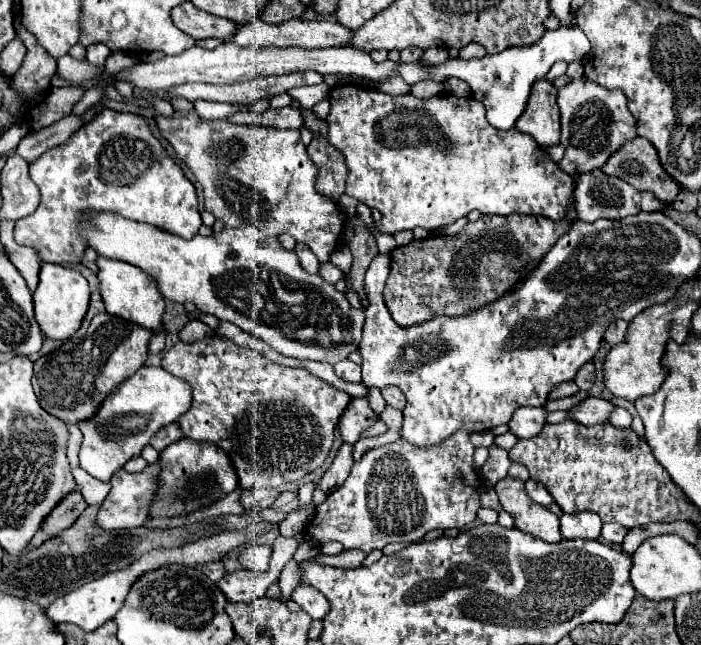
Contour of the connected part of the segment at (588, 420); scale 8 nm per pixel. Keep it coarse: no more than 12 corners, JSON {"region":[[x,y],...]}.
{"region":[[586,398],[570,410],[584,424],[610,424],[616,406],[602,398]]}

